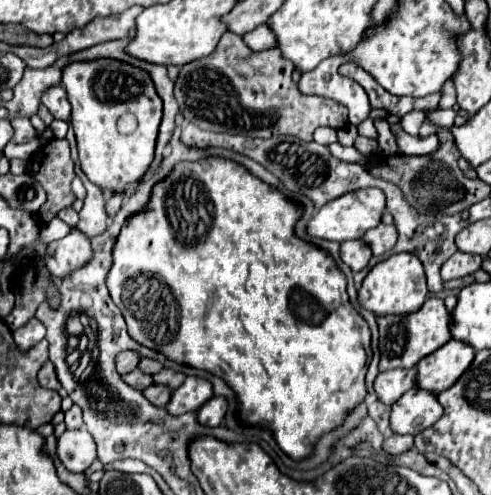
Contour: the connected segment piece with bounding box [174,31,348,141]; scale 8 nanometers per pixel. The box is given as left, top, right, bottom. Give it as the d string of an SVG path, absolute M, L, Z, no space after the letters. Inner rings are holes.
M226 31L216 45L216 49L200 59L190 61L180 67L180 75L174 83L174 97L180 105L180 113L186 121L194 123L206 131L220 131L230 135L246 135L246 137L274 137L274 135L296 135L304 141L312 139L312 133L318 127L340 129L348 123L348 109L332 99L318 95L304 95L298 91L298 85L292 81L292 63L280 57L280 49L264 49L250 51L240 35Z

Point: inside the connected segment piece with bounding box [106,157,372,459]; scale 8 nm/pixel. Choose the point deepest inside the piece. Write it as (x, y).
(211, 273)

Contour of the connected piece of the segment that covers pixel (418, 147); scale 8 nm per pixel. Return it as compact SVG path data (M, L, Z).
M398 123L390 125L398 149L406 155L430 155L436 151L438 147L438 137L436 135L428 135L428 137L420 137L420 135L408 135L404 129L400 129Z

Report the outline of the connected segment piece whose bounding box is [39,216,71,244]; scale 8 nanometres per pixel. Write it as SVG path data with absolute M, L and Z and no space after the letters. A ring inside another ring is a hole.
M57 216L44 225L48 226L42 227L39 241L46 244L65 237L71 230L71 227L61 221Z

